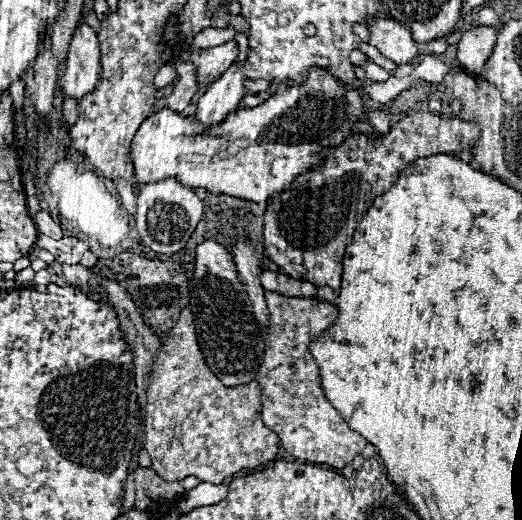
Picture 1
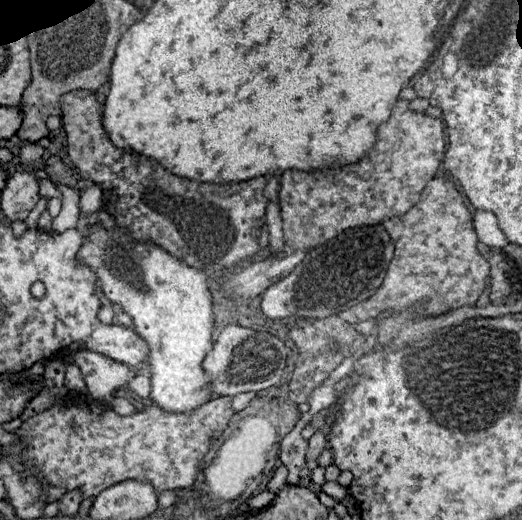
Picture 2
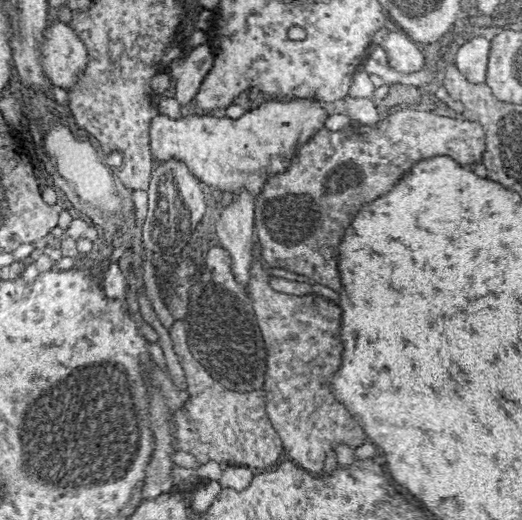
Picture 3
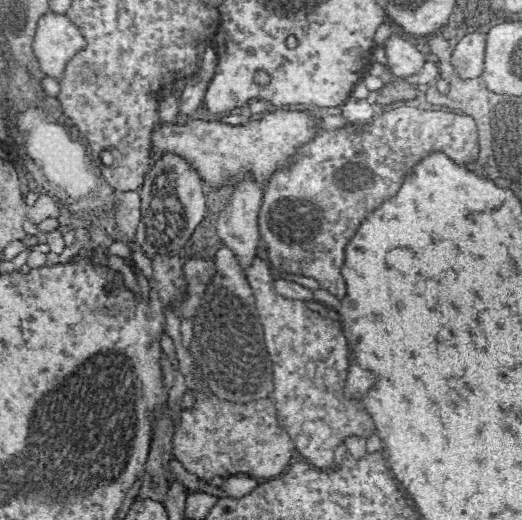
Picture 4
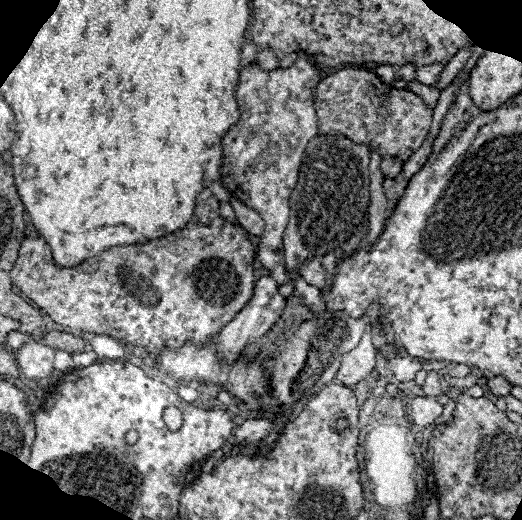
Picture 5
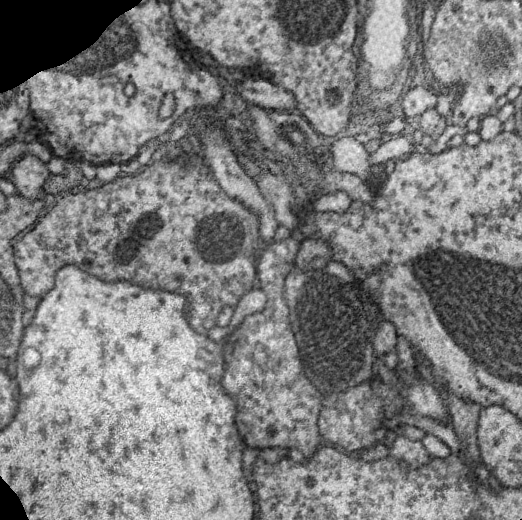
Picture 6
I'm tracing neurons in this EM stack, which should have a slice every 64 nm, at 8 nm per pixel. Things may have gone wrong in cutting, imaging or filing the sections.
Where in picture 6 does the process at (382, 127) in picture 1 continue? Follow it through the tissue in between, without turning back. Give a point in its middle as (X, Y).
(110, 173)

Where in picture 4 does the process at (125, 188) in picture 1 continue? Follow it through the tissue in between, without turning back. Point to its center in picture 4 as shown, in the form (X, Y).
(128, 215)

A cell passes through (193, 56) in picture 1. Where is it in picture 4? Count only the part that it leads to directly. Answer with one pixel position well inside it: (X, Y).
(193, 95)

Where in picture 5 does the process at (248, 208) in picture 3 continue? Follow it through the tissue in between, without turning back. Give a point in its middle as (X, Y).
(264, 308)

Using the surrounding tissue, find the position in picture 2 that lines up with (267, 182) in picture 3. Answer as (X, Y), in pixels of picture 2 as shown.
(184, 269)

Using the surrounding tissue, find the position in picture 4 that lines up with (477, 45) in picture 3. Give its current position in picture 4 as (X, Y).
(475, 37)

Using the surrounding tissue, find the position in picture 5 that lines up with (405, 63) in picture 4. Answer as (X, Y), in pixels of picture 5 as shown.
(39, 361)

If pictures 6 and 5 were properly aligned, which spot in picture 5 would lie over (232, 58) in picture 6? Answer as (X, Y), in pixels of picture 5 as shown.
(239, 462)

